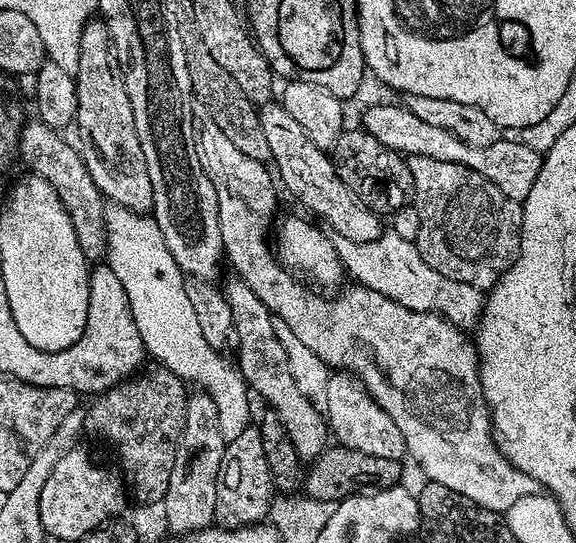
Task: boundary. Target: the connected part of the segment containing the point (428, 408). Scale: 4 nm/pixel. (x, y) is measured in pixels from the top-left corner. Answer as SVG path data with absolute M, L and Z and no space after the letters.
M203 109L196 112L195 130L199 165L203 165L207 177L215 185L215 197L219 201L219 231L223 233L228 266L233 266L237 270L234 271L236 278L243 280L251 293L267 305L270 315L283 317L295 337L299 337L299 341L303 341L303 345L307 345L307 349L329 368L348 371L361 380L387 417L395 421L399 433L403 433L408 458L413 458L421 466L428 482L447 485L447 489L455 489L455 493L475 501L475 505L498 513L511 509L519 497L538 494L539 484L527 473L517 471L493 440L493 423L489 419L489 406L481 384L477 352L470 340L468 343L461 339L462 330L443 318L434 318L428 311L407 309L370 287L352 285L334 299L324 299L316 295L321 294L316 290L308 291L292 270L278 262L271 246L271 228L275 223L273 210L277 207L274 172L266 164L255 161L255 157L242 153Z

